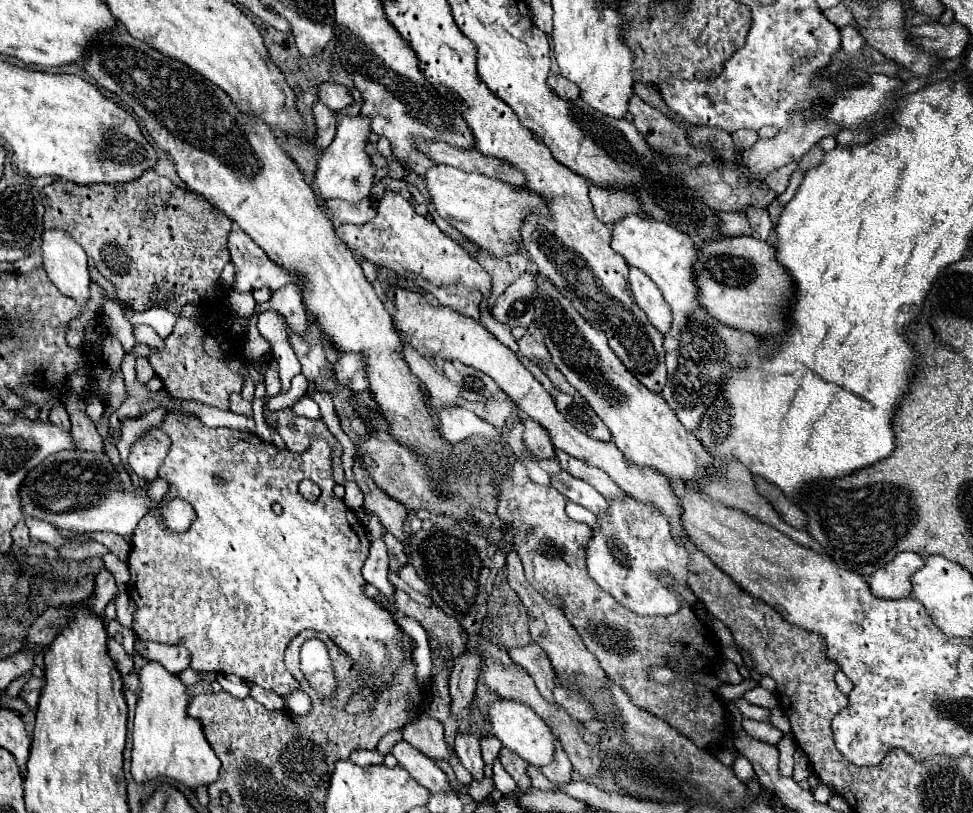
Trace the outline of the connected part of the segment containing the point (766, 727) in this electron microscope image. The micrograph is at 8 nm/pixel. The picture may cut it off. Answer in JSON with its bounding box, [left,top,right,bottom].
[742,722,782,744]

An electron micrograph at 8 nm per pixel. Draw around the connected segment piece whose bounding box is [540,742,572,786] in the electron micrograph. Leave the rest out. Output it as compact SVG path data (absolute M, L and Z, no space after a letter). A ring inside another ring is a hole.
M560 742L556 744L556 758L554 758L554 762L542 767L540 772L542 772L554 786L564 786L564 784L568 784L570 774L572 774L572 764L570 764L570 760L568 760L568 756L566 756L566 752L564 752L564 748L562 748Z

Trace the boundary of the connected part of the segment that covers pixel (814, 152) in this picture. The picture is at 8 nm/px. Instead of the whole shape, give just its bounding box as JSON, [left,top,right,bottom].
[798,144,824,171]

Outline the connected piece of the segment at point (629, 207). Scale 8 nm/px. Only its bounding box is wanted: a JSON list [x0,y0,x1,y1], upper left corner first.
[590,186,640,222]

